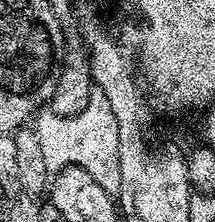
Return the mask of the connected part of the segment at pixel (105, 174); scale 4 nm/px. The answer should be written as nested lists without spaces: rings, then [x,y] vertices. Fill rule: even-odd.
[[[99,90],[89,95],[87,105],[77,115],[57,115],[52,109],[42,110],[35,119],[39,146],[43,149],[43,161],[47,161],[50,173],[64,167],[82,167],[103,185],[108,195],[116,196],[121,190],[121,166],[119,165],[119,133],[117,122],[111,113],[111,105]]]

